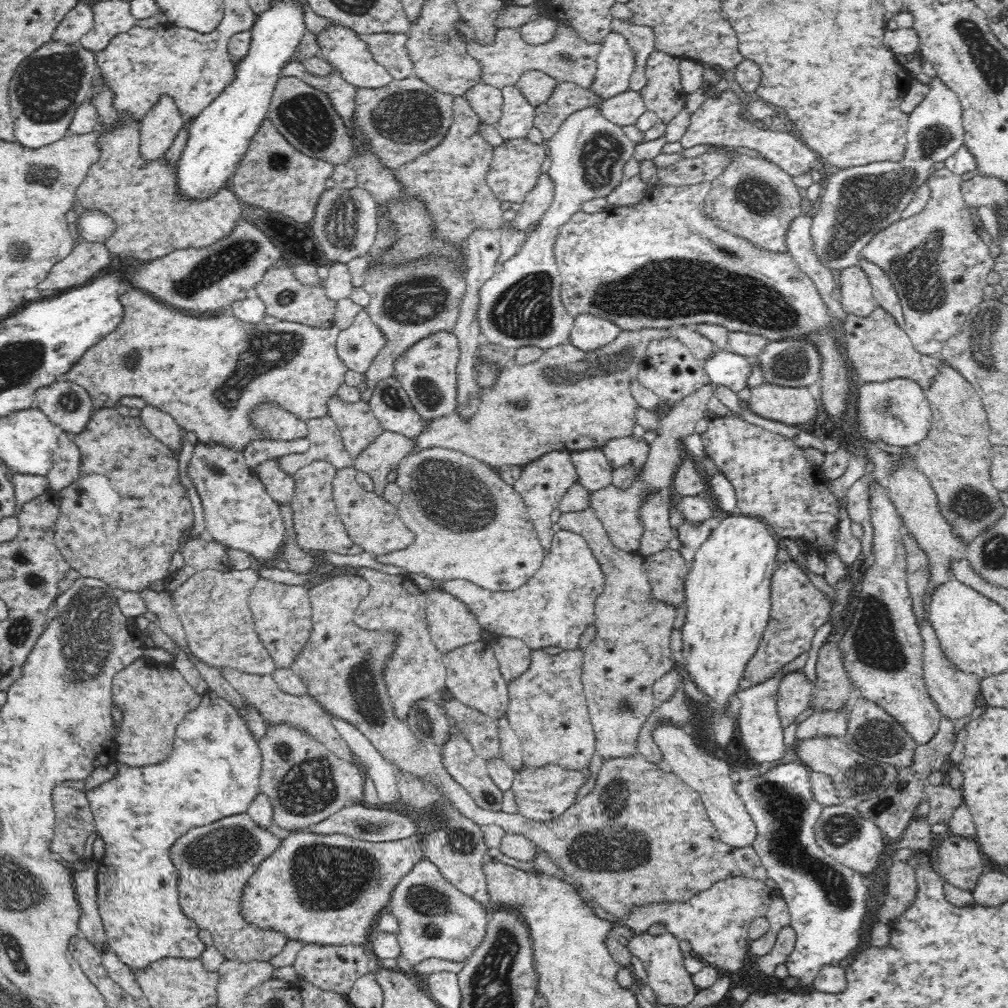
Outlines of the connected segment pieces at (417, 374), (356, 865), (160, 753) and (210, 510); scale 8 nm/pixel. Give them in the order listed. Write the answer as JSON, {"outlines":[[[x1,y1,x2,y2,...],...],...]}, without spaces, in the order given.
{"outlines":[[[453,331,425,336,393,362,393,377,408,393,412,406,427,422,449,415,456,409,456,368,460,358,458,337]],[[303,830,293,832,280,842,280,846,266,860,258,864,256,872,248,878,242,890,241,914,253,927,265,932,280,932,286,940,304,941,306,945,363,945,370,941,378,916,386,912,384,908,391,900,390,892,425,857,424,837,425,834,418,832,402,840,366,842,342,833,322,835]],[[142,656,120,670,112,679,114,707,123,711,115,738,115,760,128,766,158,764,172,752,175,732,184,715,196,710,202,695,194,691,178,669]],[[196,442,192,460,188,464,187,474,192,479,196,492,202,499,205,529,212,535,214,540,225,546,242,550,242,552,248,553,259,562,280,559,286,529,284,528,279,506,270,497,253,468,246,464,241,452,235,452,216,442]]]}

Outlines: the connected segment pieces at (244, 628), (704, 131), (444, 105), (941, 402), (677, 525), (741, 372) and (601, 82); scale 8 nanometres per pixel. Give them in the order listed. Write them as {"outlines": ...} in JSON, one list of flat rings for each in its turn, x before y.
{"outlines":[[[248,570,196,572,174,592,169,592,177,615,184,627,187,646,192,656,217,669,230,667,253,675,272,675,277,669,268,649,255,629,249,596,258,582,258,572]],[[707,87,706,102,692,114,688,128,681,138,681,145,687,149,696,144,713,144,732,148,750,148,762,154,768,162,777,164,791,177,817,170,823,175,823,160,793,130,770,130,758,128,752,121,742,117,742,102,732,90,722,95,714,93,714,87]],[[415,76,405,80,394,79,393,82,381,88,357,88,354,122,352,122,352,128,349,129,352,130,352,155,369,152,374,157,378,157,382,165,388,169,397,169,403,164,412,162,420,154,436,148,444,140,453,120,452,102,454,98,452,94,439,92]],[[942,365,924,393,932,409,933,422,928,436,912,449,916,469,930,479,932,489,938,498,940,513,944,515,948,525,952,525,952,531,962,537,964,543,970,544,978,533,993,525,1006,510,1006,506,1000,501,999,491,991,482,994,445,990,443,991,431,987,414,972,384,952,365]],[[672,493,671,496,672,500,668,510,670,510,670,514,673,516,672,525,681,544,677,551,680,552,680,555,688,564,692,564,698,549,704,544,704,540,708,538,711,530,703,522,693,523,688,521,678,506,680,496,677,493]],[[725,348,716,350,710,358,706,358,703,370,714,386,724,385,737,393,748,387,752,366,749,358]],[[611,31,602,40,594,84,588,90,603,100,627,92,631,90,629,79,634,69,634,53,626,37]]]}

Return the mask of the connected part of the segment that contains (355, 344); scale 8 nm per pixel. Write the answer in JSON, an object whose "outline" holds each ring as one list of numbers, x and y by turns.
{"outline":[[363,310,354,318,352,326,338,334,336,352,347,369,365,373,385,344,384,334]]}

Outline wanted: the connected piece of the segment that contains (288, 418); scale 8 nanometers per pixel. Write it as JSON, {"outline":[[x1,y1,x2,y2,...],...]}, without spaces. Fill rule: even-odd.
{"outline":[[276,403,258,405,249,417,266,439,291,441,309,435,307,422]]}

